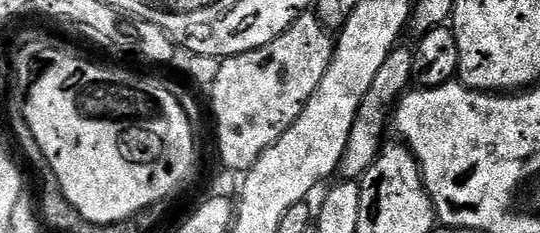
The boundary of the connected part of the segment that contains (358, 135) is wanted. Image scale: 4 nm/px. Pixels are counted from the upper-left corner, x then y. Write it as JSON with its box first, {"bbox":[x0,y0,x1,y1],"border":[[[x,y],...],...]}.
{"bbox":[339,45,413,180],"border":[[[397,45],[395,50],[386,56],[382,68],[378,68],[378,76],[374,76],[374,84],[370,84],[370,92],[362,100],[362,108],[358,108],[358,116],[354,116],[354,128],[350,128],[350,140],[346,144],[346,152],[340,161],[339,177],[344,180],[356,180],[363,175],[364,171],[374,164],[374,160],[380,155],[382,141],[380,137],[384,129],[390,126],[390,108],[395,107],[402,95],[413,85],[411,76],[413,51]]]}

